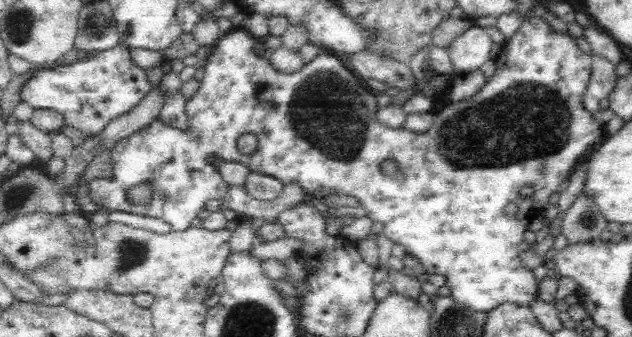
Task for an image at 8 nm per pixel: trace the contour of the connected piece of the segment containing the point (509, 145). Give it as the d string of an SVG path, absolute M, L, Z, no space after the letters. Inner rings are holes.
M542 18L526 19L518 30L516 30L516 33L502 45L501 52L494 59L496 72L494 72L493 77L487 79L486 84L470 98L442 108L436 114L432 127L424 133L414 133L404 128L388 128L380 124L380 121L377 120L376 96L370 94L364 86L358 84L358 82L363 81L356 78L354 72L348 70L333 52L320 49L318 55L313 60L310 60L308 64L304 64L300 68L300 71L286 74L285 72L276 71L276 68L272 67L268 56L260 57L256 53L254 45L257 44L258 40L258 38L252 37L243 28L224 33L222 37L218 38L216 44L212 47L213 52L205 65L205 74L202 80L200 80L200 86L187 99L185 105L190 130L188 132L180 132L178 128L172 128L172 126L166 125L158 118L148 127L134 132L134 135L118 140L109 149L111 164L114 166L114 176L112 178L94 178L86 184L88 185L87 193L91 201L96 206L101 205L103 208L108 208L111 211L122 210L124 212L131 212L132 214L140 214L140 216L161 218L164 222L170 224L172 231L181 231L190 225L190 222L198 216L198 213L204 212L205 204L208 200L222 200L229 189L226 182L224 182L218 171L216 171L216 167L211 165L209 160L213 157L217 160L236 161L248 167L250 172L260 172L262 175L272 176L272 178L280 180L283 185L298 183L304 189L305 195L310 195L318 200L323 200L326 196L333 194L354 196L354 198L359 200L359 204L367 210L368 217L384 225L383 234L390 238L392 242L402 244L408 255L412 255L412 257L419 260L427 274L446 276L446 286L451 288L451 297L460 304L463 304L466 308L470 308L470 310L489 313L493 308L500 306L502 303L514 303L526 307L531 306L537 299L539 280L532 272L529 272L528 268L523 266L519 257L520 251L518 250L518 245L530 237L528 224L544 211L544 208L548 205L550 194L556 192L560 184L569 179L569 175L573 169L604 138L604 126L599 126L583 105L584 93L586 92L586 87L590 82L592 73L592 60L590 56L585 55L580 50L576 38L572 37L569 32L562 33L556 31L546 20L542 20ZM245 133L251 133L258 137L258 148L256 152L250 155L240 153L238 147L236 147L237 140ZM392 158L399 164L398 174L384 176L380 172L380 164L382 160L390 160ZM140 182L152 182L154 194L152 194L152 202L150 204L146 204L146 206L134 206L134 204L128 204L126 200L120 200L120 190L126 192L128 188L132 188L132 186L136 186ZM524 186L533 188L533 192L529 197L522 197L520 195L520 189ZM510 203L514 203L517 206L517 211L514 215L508 215L504 210Z

